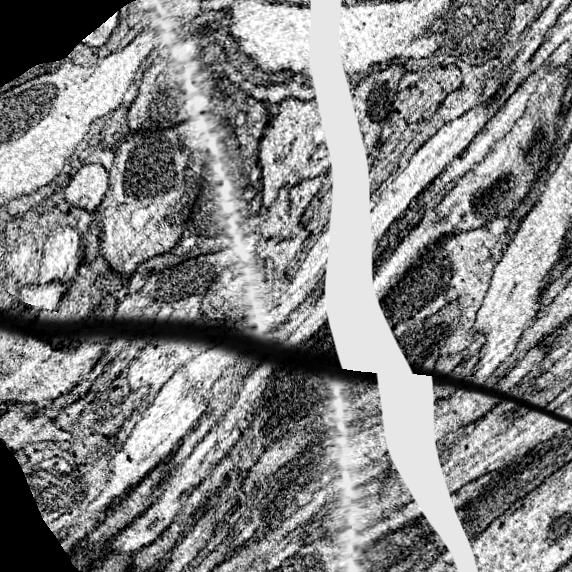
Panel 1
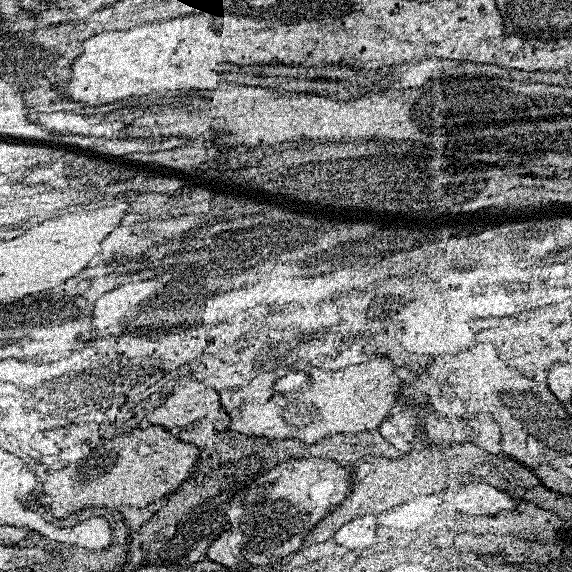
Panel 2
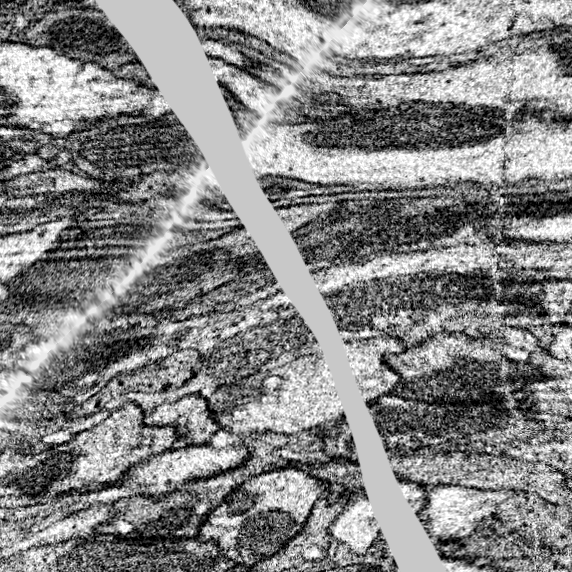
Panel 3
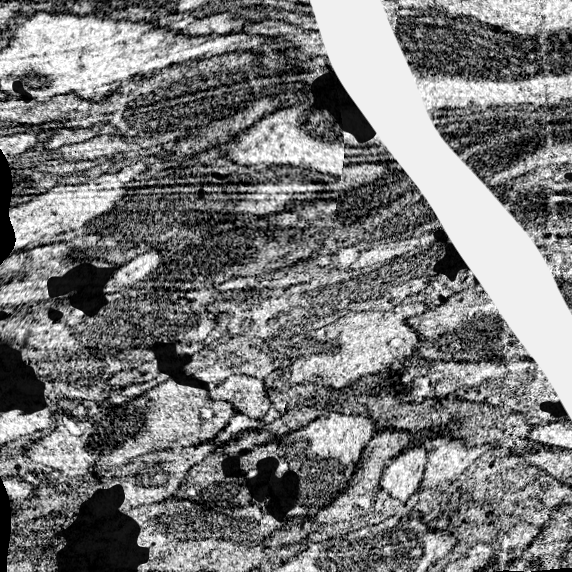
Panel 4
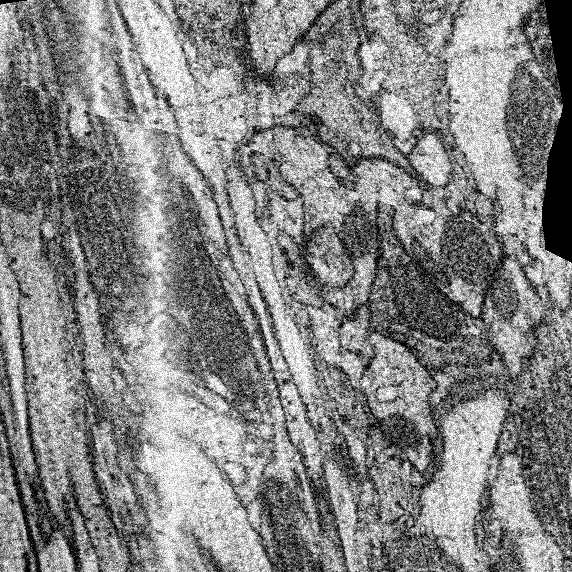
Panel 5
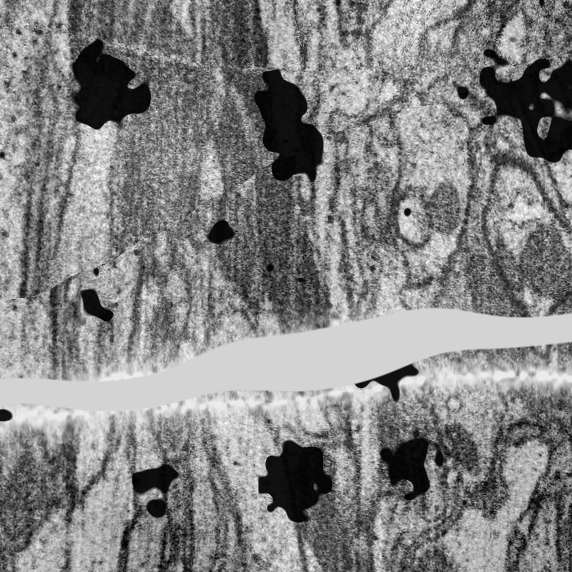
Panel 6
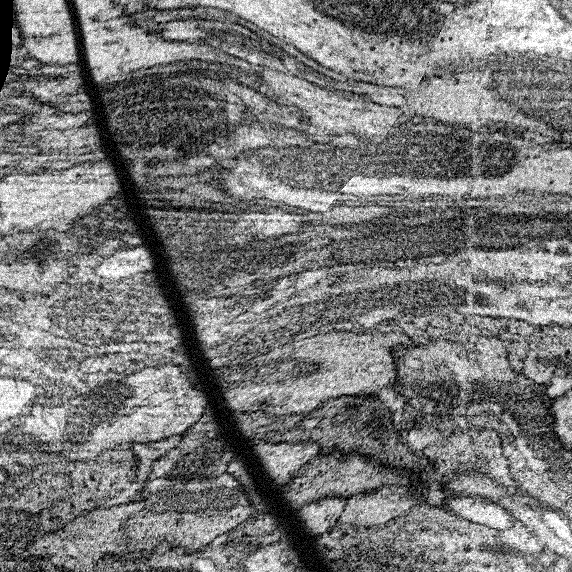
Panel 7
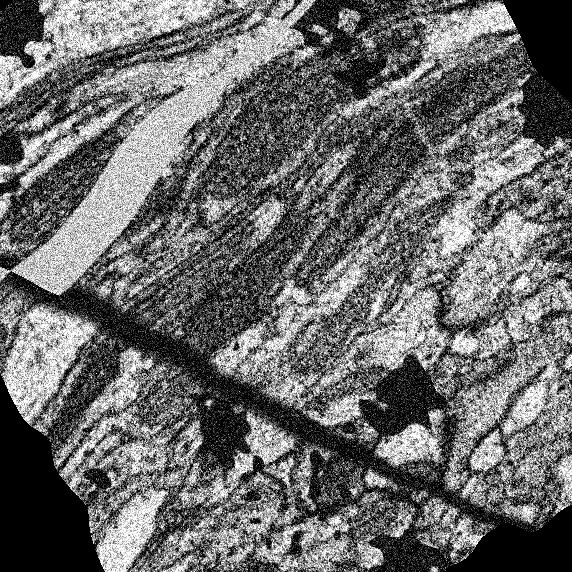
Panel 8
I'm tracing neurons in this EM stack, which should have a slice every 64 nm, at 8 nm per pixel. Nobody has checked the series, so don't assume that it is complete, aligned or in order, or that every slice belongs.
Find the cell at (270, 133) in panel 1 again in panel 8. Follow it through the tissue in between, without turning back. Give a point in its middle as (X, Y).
(263, 427)

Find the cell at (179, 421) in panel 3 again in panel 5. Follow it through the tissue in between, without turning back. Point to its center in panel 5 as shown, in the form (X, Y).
(354, 331)

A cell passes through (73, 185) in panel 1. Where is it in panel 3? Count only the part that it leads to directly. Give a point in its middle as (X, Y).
(359, 525)

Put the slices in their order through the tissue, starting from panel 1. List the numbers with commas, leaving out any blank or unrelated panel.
1, 5, 6, 2, 8, 7, 4, 3

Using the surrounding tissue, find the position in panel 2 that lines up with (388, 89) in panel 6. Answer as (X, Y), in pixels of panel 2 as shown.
(428, 375)

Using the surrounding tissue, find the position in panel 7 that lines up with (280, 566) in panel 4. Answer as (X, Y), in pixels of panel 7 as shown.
(229, 562)

